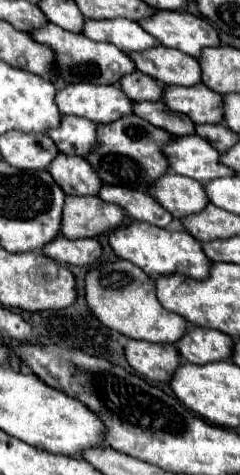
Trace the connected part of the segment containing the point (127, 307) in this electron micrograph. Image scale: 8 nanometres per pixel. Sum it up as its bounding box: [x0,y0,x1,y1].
[85,258,185,344]

